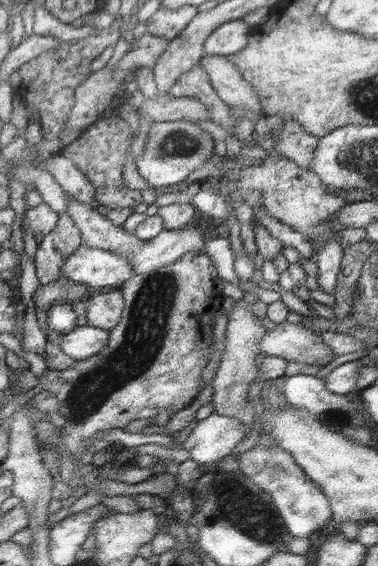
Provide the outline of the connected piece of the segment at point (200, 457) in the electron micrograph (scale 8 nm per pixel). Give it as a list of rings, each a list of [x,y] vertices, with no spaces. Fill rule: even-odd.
[[[212,414],[203,419],[203,421],[194,422],[188,430],[187,441],[181,442],[182,448],[190,451],[191,459],[199,465],[211,465],[219,460],[223,460],[226,456],[230,456],[231,452],[235,447],[237,447],[246,438],[246,428],[247,422],[241,423],[233,417],[225,417],[223,415]]]

